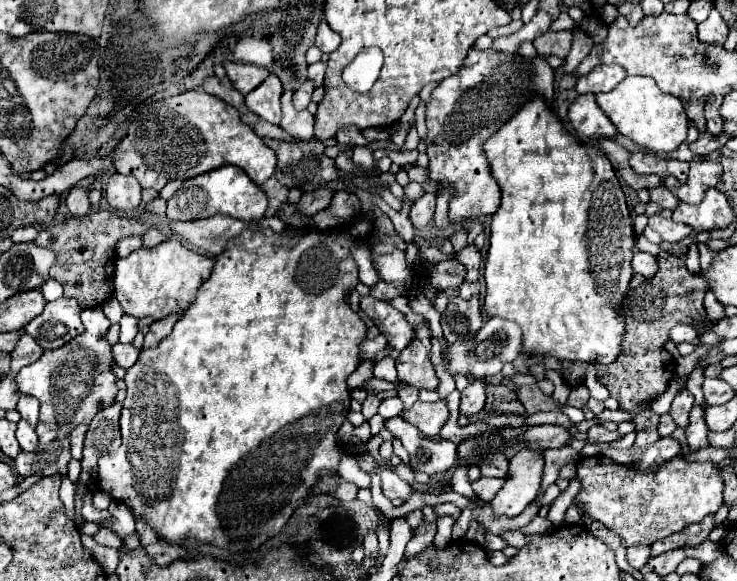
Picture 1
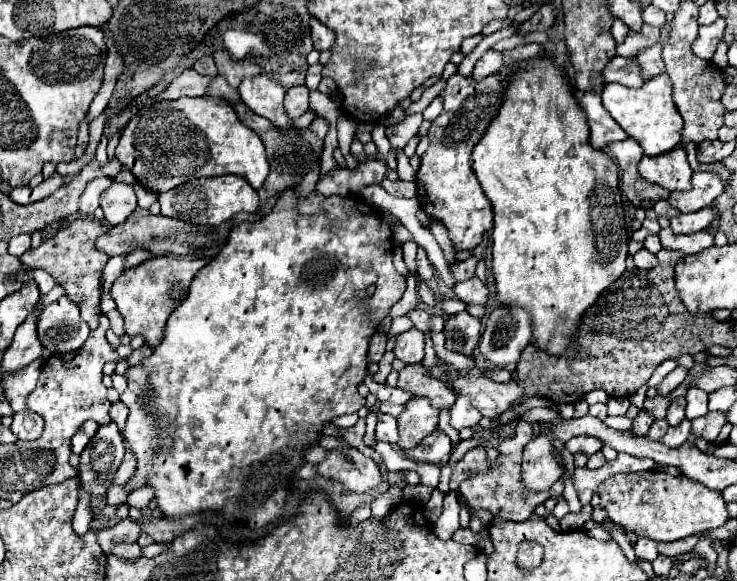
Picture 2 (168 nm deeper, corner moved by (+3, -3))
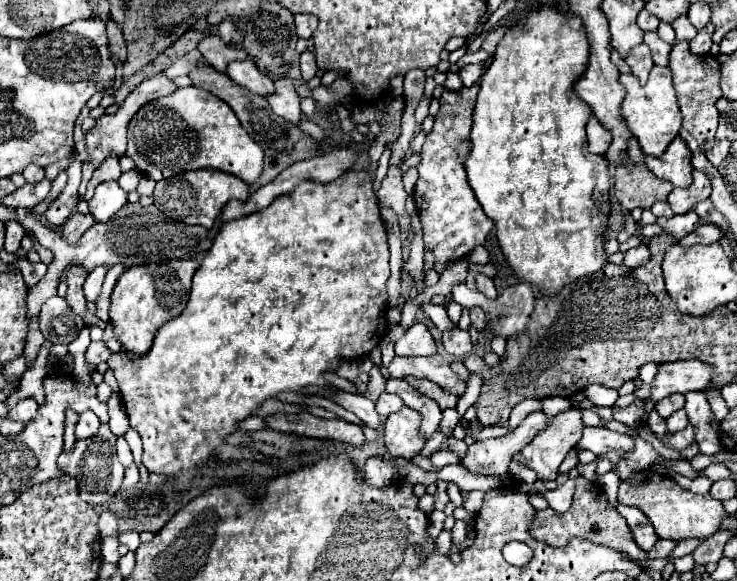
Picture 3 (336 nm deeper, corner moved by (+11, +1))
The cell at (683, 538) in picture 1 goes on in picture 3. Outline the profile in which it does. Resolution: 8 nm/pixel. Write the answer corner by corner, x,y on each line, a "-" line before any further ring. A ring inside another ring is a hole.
658,540
656,546
652,550
648,550
648,556
650,558
668,558
670,552
674,550
674,546
676,546
676,542
672,542
672,540

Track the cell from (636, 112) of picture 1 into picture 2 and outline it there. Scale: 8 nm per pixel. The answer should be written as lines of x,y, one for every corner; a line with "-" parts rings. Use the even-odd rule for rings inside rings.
660,74
646,80
640,88
626,88
620,84
608,84
602,88
602,104
620,128
634,138
646,156
658,156
676,148
682,140
682,116
672,102
672,82
668,74

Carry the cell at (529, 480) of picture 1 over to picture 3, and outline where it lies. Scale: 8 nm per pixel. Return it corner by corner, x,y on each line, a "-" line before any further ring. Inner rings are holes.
570,406
566,412
548,418
548,426
522,450
528,468
532,468
542,482
554,480
562,458
580,442
582,430
584,422
578,406

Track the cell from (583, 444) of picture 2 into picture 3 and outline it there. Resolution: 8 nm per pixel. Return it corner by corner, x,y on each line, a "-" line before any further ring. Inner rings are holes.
596,426
596,428
584,428
578,446
594,454
606,454
612,450
630,452
634,448
634,438
630,434
620,434
604,426

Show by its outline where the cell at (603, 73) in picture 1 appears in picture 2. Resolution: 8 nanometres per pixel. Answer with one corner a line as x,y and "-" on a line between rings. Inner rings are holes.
614,56
608,62
608,66
600,72
600,76
602,76
604,84
618,82
628,88
636,88
636,86
644,84
644,80
640,78
640,72
636,70
636,62
632,62
630,58
622,58
622,56

